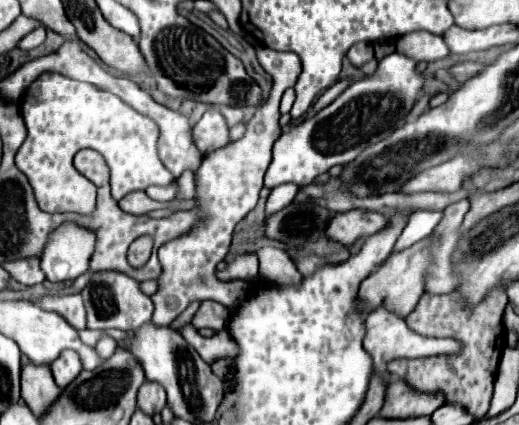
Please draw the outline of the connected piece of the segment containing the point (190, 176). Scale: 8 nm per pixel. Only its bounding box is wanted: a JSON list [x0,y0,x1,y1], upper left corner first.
[178,170,194,200]

